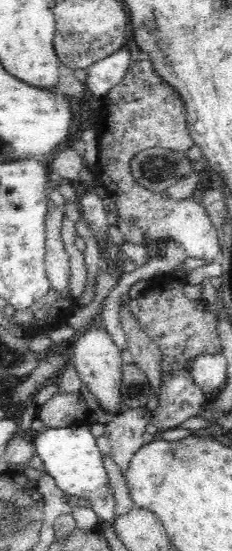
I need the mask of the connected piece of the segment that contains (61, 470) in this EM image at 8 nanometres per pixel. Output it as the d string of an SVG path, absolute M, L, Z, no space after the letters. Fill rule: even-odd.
M76 425L70 427L42 428L30 437L35 447L35 455L42 459L45 465L45 474L51 475L56 485L68 496L78 496L92 502L92 509L97 513L98 519L106 521L113 526L116 514L114 514L114 496L109 488L108 476L102 462L102 453L96 446L96 437L90 431L90 425Z

